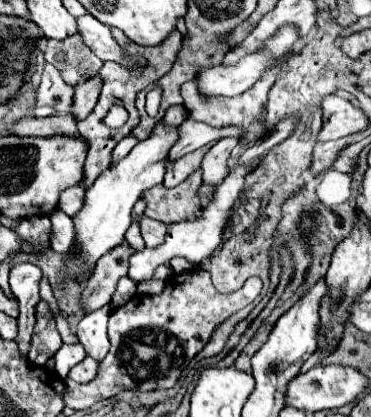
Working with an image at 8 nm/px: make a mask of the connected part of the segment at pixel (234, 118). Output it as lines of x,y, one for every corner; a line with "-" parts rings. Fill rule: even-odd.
279,65
277,69
269,69
269,73
265,73
265,77
259,81
259,85
255,89
249,89
249,93
243,93
241,97
235,97
235,99
227,99
227,97
213,97
213,101
201,97
201,93
197,93
197,83
195,81
189,81
181,87
181,95
185,99
185,109
189,111
189,117
191,119
201,119
203,123
211,125
211,127
229,127
229,125
235,125
235,127
241,127
243,129
243,137
241,141
253,141
261,131
263,131
263,123
261,123
261,107
267,103
267,93
269,89
273,87
275,79
277,79
277,73
279,73

